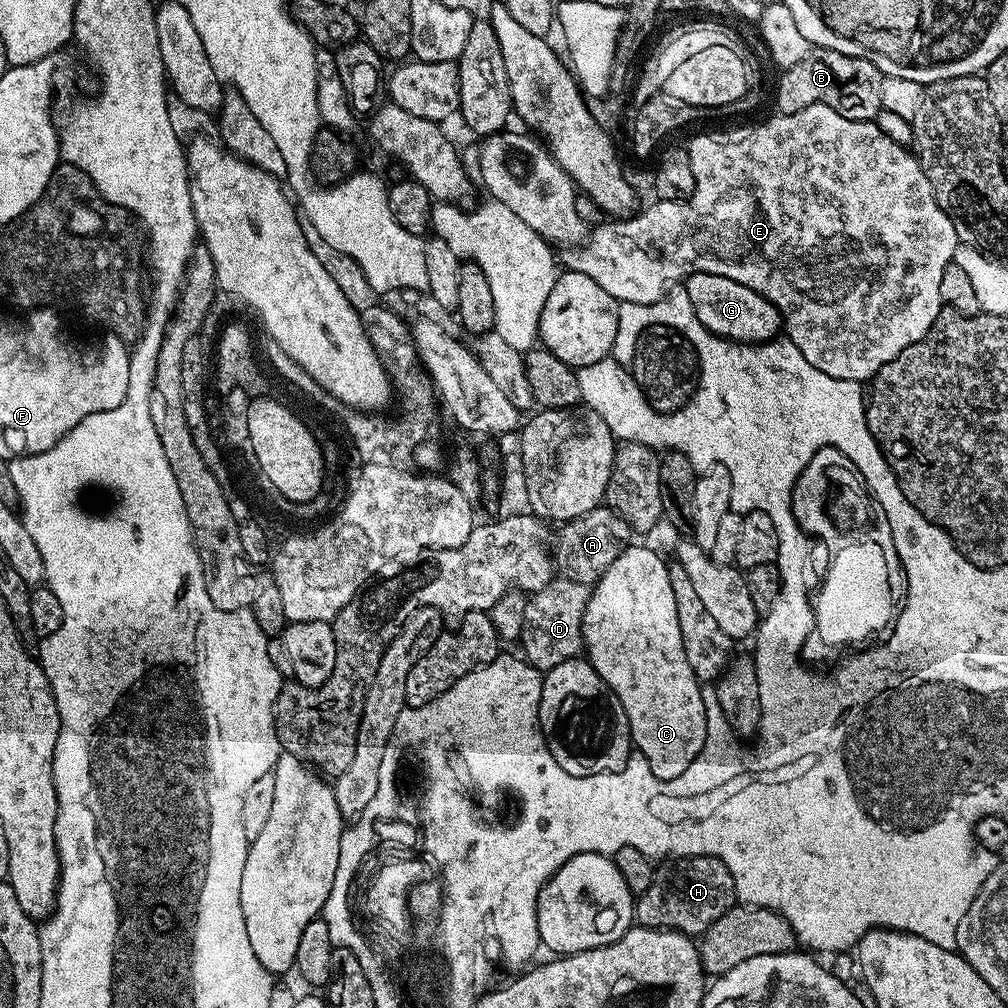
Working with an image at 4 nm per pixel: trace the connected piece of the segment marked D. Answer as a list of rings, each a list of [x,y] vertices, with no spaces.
[[[557,575],[548,586],[531,593],[525,602],[525,613],[518,639],[524,647],[523,659],[546,673],[561,662],[575,660],[583,653],[584,614],[591,596],[591,587]]]

